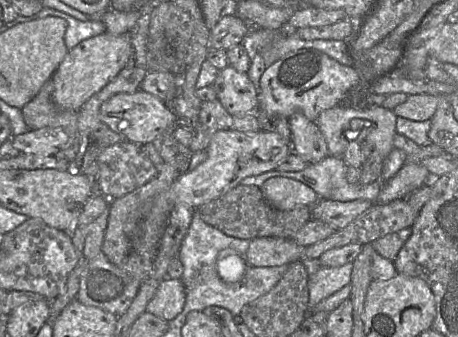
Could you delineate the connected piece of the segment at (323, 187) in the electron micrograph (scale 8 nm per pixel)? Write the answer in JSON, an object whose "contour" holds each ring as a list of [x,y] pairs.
{"contour":[[[328,156],[318,163],[308,164],[303,170],[298,172],[272,170],[262,173],[260,175],[246,177],[240,182],[240,184],[256,185],[260,188],[264,184],[264,182],[270,178],[286,177],[308,185],[318,194],[320,199],[329,199],[341,202],[365,199],[372,202],[376,202],[376,199],[380,193],[382,181],[376,180],[375,182],[370,183],[368,185],[361,185],[358,183],[350,184],[346,180],[347,169],[348,166],[343,161],[342,157]]]}

